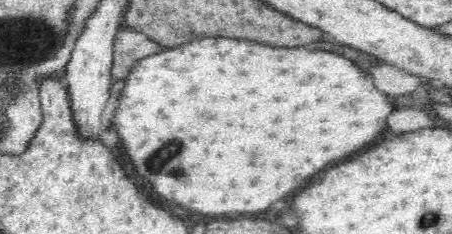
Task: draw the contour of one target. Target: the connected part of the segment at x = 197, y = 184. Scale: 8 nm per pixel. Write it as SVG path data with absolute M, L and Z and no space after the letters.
M205 37L205 39L201 39L201 41L191 41L191 43L185 43L185 45L181 45L181 47L175 47L175 49L169 49L169 51L163 51L163 53L155 53L155 55L151 55L151 57L145 57L145 59L140 59L133 65L133 67L129 71L128 77L125 79L124 88L121 91L121 95L119 97L118 109L113 113L113 117L111 119L111 125L113 128L117 129L117 133L119 133L119 137L121 137L121 141L125 143L125 151L127 151L127 155L131 157L131 161L135 163L135 167L137 167L137 173L141 175L141 177L145 177L153 187L155 187L155 191L157 191L157 195L161 195L161 197L165 197L165 199L169 199L169 201L175 201L177 205L181 205L181 207L189 207L189 209L193 209L193 211L199 211L199 213L207 213L207 215L225 215L225 213L253 213L253 211L265 211L265 209L269 209L271 205L273 205L273 201L279 201L279 199L283 199L283 197L287 197L289 193L293 193L295 189L299 189L299 187L303 187L303 185L307 185L309 181L311 181L311 177L315 175L315 173L319 173L319 171L323 171L325 167L329 167L331 163L335 163L335 161L343 161L343 159L347 159L349 155L353 155L353 153L357 153L359 149L363 149L363 147L369 147L383 131L385 131L385 127L387 127L387 119L385 117L389 117L393 110L395 110L395 105L387 99L387 95L380 91L375 87L375 83L371 81L371 77L369 75L365 75L351 59L347 57L343 57L343 55L337 55L337 53L331 53L331 51L311 51L311 49L305 49L305 47L271 47L271 45L263 45L263 43L253 43L253 41L247 41L247 39L227 39L227 37Z

